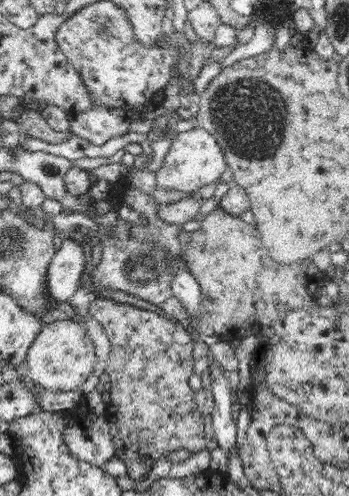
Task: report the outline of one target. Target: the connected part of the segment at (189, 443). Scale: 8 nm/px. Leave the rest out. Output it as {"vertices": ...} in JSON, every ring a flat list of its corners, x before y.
{"vertices":[[98,298,91,302,89,313,103,326,110,341,111,352,106,373,110,377,107,391,111,405,116,408,116,428,113,429,115,456,120,456,128,467,129,477,137,480,151,470,152,465,164,454,184,448,189,453,201,454,209,440,204,433,205,420,198,412,194,392,190,390,189,378,194,374,195,360,192,357,194,340,185,323,169,317,159,316,156,312,141,310,134,306,120,304,111,299]]}

